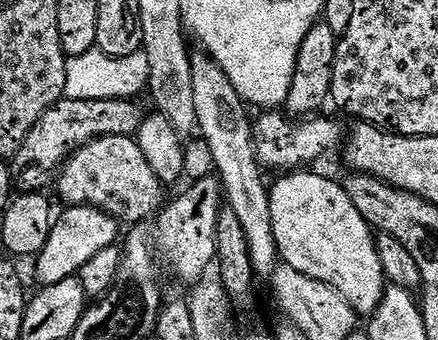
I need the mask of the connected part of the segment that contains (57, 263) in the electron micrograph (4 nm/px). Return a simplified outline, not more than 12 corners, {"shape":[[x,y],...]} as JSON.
{"shape":[[92,206],[57,216],[34,257],[41,286],[77,276],[121,226]]}

